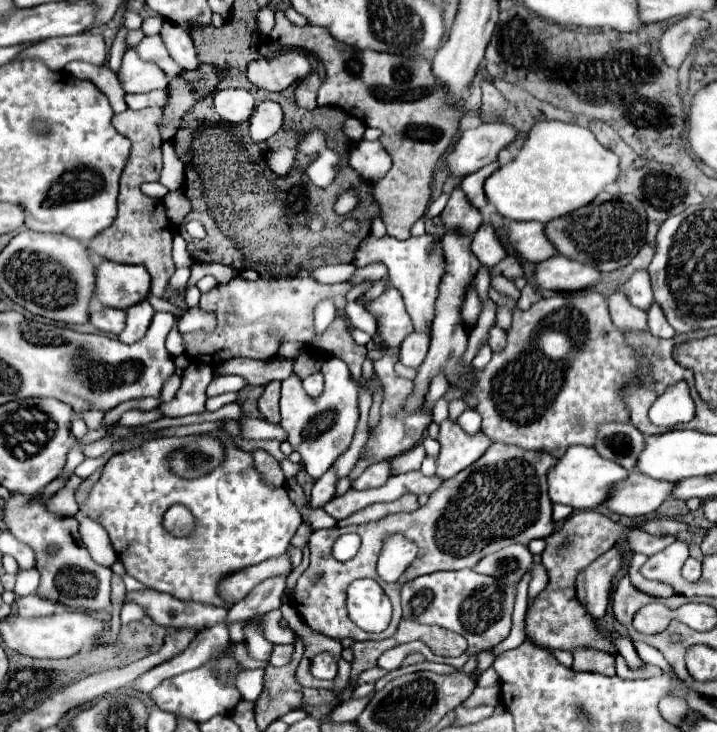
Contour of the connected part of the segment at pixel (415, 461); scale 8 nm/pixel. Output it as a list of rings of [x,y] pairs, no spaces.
[[[422,443],[417,444],[415,449],[410,449],[388,462],[391,466],[392,475],[401,474],[403,471],[419,470],[426,457],[425,448]]]

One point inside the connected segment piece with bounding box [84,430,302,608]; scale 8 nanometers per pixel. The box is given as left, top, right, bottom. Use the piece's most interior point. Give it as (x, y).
(240, 520)

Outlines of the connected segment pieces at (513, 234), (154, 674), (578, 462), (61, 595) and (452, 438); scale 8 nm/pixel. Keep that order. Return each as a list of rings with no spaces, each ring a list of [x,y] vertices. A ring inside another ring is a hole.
[[[510,222],[508,240],[524,260],[542,262],[556,256],[556,248],[548,242],[542,222]]]
[[[216,624],[212,628],[206,628],[196,634],[196,638],[190,642],[190,646],[182,654],[150,668],[138,680],[134,680],[130,688],[136,692],[148,694],[154,686],[158,686],[158,682],[172,678],[176,674],[188,672],[192,668],[198,668],[204,662],[208,662],[208,658],[216,658],[216,654],[220,654],[220,650],[228,646],[228,642],[230,642],[230,636],[228,636],[226,624]]]
[[[570,446],[568,452],[558,460],[558,466],[554,466],[548,474],[550,500],[568,504],[576,510],[596,508],[608,500],[612,486],[616,486],[616,482],[622,482],[624,478],[628,478],[628,470],[624,470],[620,464],[608,458],[600,458],[600,454],[594,448]]]
[[[14,494],[6,502],[4,514],[8,530],[36,554],[36,568],[42,576],[36,594],[54,604],[78,610],[110,610],[110,568],[96,564],[84,544],[78,540],[78,522],[70,516],[56,516],[42,502],[30,504],[30,496]],[[48,546],[58,546],[56,554],[48,554]]]
[[[452,420],[440,422],[440,432],[436,440],[440,442],[440,454],[436,458],[436,476],[444,480],[468,468],[488,450],[488,446],[494,444],[492,440],[488,440],[488,436],[484,436],[484,432],[466,434]]]

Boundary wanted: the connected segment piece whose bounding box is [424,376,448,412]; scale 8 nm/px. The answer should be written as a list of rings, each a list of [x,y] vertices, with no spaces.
[[[442,376],[434,378],[434,382],[432,382],[432,386],[430,386],[430,392],[426,394],[426,404],[424,404],[426,412],[432,412],[432,408],[434,408],[434,404],[436,404],[436,400],[444,396],[444,390],[448,390],[446,380],[444,380]]]

